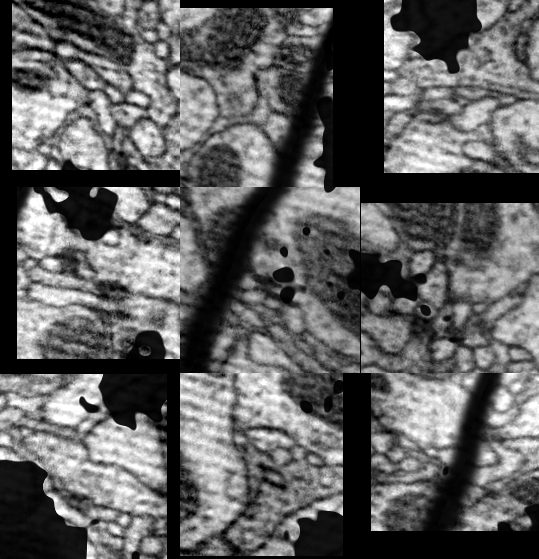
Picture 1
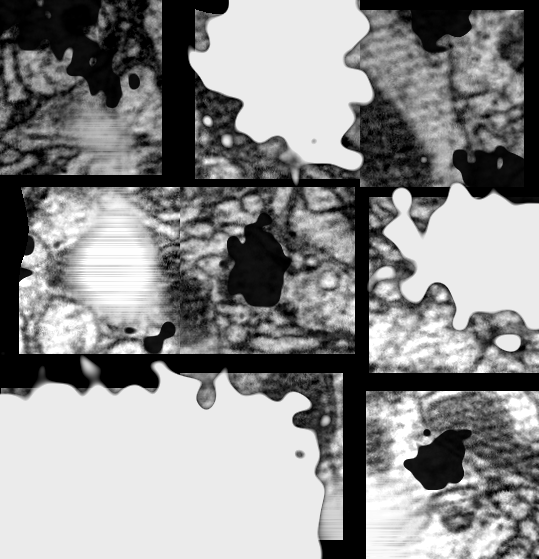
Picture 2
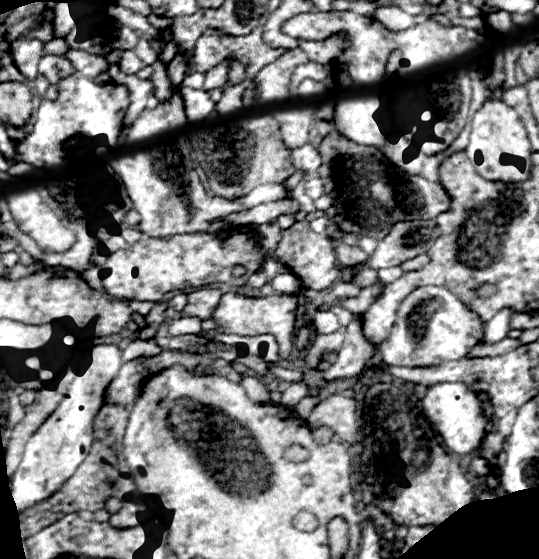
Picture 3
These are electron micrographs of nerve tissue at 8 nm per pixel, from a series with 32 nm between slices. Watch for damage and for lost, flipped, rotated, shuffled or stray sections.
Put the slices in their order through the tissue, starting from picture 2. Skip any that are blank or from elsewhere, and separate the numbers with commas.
2, 1, 3

